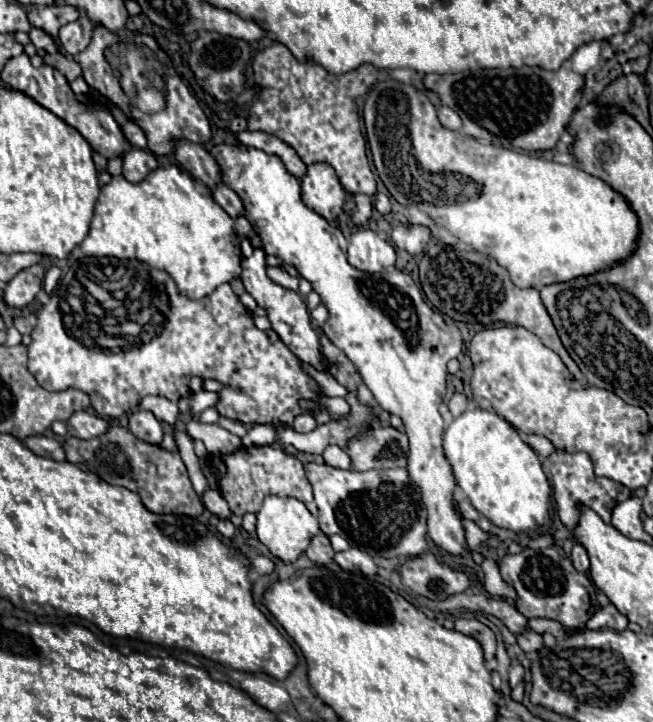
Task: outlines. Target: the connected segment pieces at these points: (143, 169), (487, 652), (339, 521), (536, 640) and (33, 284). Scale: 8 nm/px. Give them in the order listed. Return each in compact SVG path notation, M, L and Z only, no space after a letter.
M132 148L122 156L122 160L124 160L122 176L126 176L126 180L130 180L130 182L142 180L148 172L152 172L158 166L156 156L152 152L148 152L148 150Z
M456 618L454 630L456 630L456 632L462 632L462 634L474 638L474 640L478 640L478 644L480 644L482 650L484 650L484 660L486 660L486 662L490 662L490 660L494 658L496 638L494 638L494 632L492 632L486 624L478 622L476 618L472 618L472 620L468 620L468 618Z
M308 464L306 476L314 486L314 500L306 507L319 520L326 536L340 534L370 556L412 558L426 550L426 508L406 468L396 470L340 470Z
M524 630L522 634L516 636L516 640L524 652L536 652L538 648L542 648L542 636L536 634L534 630Z
M34 264L30 268L20 270L4 288L2 298L8 308L22 308L28 306L34 296L42 290L44 280L44 268L40 264Z

